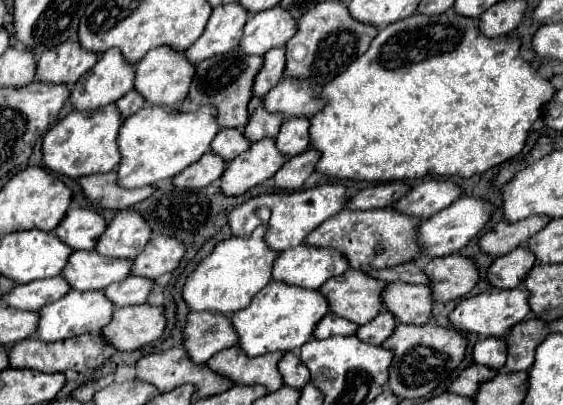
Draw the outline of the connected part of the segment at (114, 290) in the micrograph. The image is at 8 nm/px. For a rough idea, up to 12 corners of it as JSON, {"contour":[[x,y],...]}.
{"contour":[[130,275],[104,295],[114,307],[146,303],[152,281]]}

